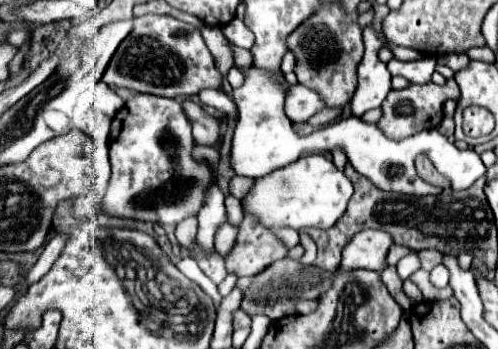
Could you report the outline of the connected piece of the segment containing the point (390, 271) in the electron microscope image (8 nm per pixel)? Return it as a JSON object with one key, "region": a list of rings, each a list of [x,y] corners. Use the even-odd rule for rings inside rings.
{"region":[[[385,266],[385,268],[381,270],[381,280],[383,280],[383,284],[387,286],[387,290],[391,292],[391,296],[395,298],[395,302],[397,302],[403,310],[411,310],[411,308],[413,308],[413,302],[411,302],[411,300],[405,296],[405,292],[403,292],[403,280],[399,278],[395,266]]]}

